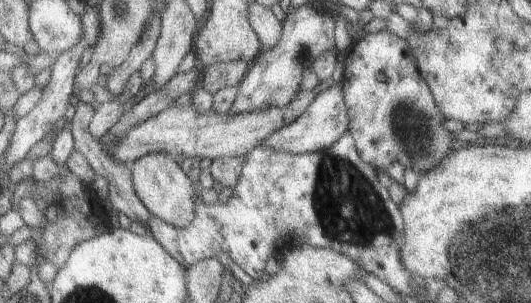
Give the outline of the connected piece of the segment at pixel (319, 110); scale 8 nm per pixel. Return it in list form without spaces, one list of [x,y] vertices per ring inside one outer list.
[[[333,82],[328,89],[319,93],[314,99],[314,103],[306,109],[306,113],[294,123],[274,131],[270,137],[266,137],[260,146],[280,151],[280,153],[315,153],[328,149],[330,145],[334,145],[340,137],[344,137],[350,130],[350,113],[346,111],[346,103],[344,103],[343,82]]]

